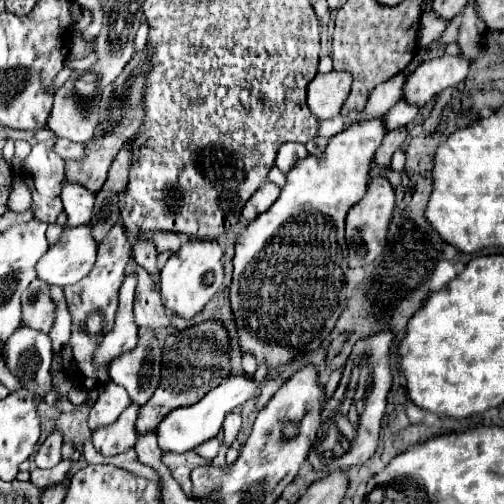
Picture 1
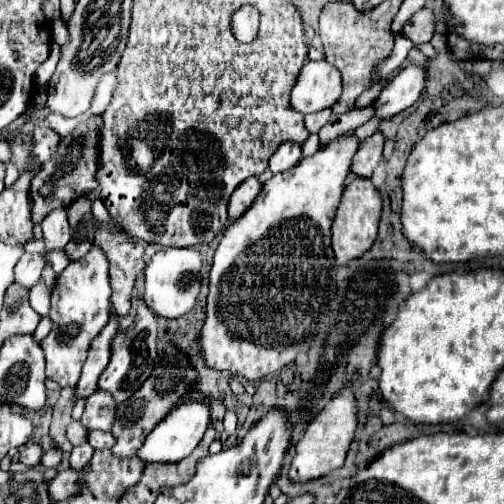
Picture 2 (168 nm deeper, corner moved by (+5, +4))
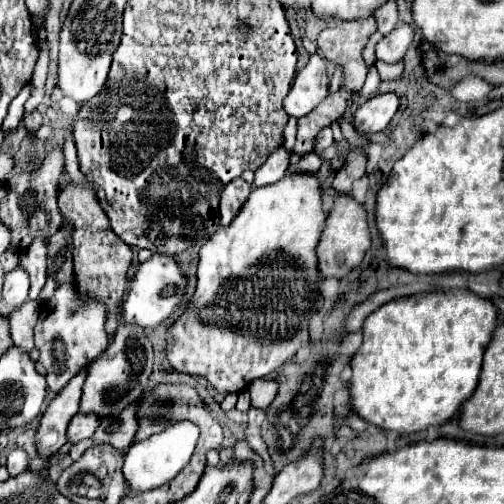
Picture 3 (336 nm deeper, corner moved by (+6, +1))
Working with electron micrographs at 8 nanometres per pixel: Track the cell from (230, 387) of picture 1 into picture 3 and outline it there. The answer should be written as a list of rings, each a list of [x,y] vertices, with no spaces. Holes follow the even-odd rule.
[[[177,421],[175,425],[169,425],[165,431],[151,435],[145,441],[133,443],[123,455],[123,475],[129,485],[129,491],[133,493],[149,491],[171,481],[189,463],[189,457],[195,451],[197,439],[199,439],[199,427],[195,423]]]

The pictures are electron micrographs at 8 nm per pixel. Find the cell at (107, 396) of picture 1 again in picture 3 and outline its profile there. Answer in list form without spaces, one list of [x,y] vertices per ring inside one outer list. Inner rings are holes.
[[[77,413],[71,423],[69,423],[69,429],[67,429],[67,439],[71,443],[75,441],[81,441],[81,439],[87,439],[91,437],[97,427],[101,425],[101,417],[95,415],[95,413]]]

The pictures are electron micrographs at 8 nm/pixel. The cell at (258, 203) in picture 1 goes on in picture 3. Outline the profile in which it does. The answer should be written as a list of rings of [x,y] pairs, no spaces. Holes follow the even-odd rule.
[[[241,177],[233,179],[233,183],[229,183],[229,187],[225,187],[225,191],[221,195],[221,205],[219,205],[221,225],[229,225],[233,221],[233,217],[239,213],[239,209],[243,207],[243,203],[251,191],[253,191],[253,185],[243,181]]]

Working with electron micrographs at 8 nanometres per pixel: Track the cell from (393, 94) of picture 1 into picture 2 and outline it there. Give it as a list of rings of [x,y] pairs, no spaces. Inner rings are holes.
[[[364,108],[364,110],[350,110],[346,114],[334,114],[330,118],[330,122],[318,132],[320,136],[320,146],[330,144],[332,140],[354,132],[358,126],[362,126],[364,122],[368,122],[370,118],[374,118],[374,108]]]

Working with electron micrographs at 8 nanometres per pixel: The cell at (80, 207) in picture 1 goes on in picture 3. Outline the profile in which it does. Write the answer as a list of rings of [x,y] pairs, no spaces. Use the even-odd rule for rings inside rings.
[[[33,239],[33,243],[23,251],[21,255],[21,265],[29,271],[31,277],[31,289],[29,289],[29,299],[37,299],[39,291],[45,285],[47,277],[47,259],[49,259],[49,239]]]

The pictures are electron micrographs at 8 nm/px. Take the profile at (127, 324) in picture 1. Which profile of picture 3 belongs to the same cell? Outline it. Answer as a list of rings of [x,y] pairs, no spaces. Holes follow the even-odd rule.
[[[87,367],[75,375],[63,391],[57,393],[57,397],[51,401],[47,411],[43,413],[41,425],[37,429],[37,451],[43,457],[53,457],[59,453],[59,449],[67,443],[67,425],[73,415],[77,415],[83,395],[83,383],[85,383]]]

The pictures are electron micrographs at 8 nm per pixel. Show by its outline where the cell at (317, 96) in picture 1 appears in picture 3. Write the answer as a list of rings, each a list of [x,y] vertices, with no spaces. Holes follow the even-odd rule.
[[[311,55],[305,69],[297,73],[291,91],[283,101],[285,111],[297,119],[305,117],[327,97],[327,87],[329,87],[329,77],[327,77],[325,59],[321,59],[319,55]]]

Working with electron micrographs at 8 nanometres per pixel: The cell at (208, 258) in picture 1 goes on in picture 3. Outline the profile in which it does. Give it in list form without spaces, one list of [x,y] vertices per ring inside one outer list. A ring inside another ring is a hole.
[[[155,253],[151,259],[139,265],[135,277],[129,283],[129,291],[121,303],[123,323],[135,323],[145,329],[155,329],[167,317],[171,317],[173,311],[179,307],[185,287],[187,287],[187,277],[183,275],[179,263],[171,255]]]

